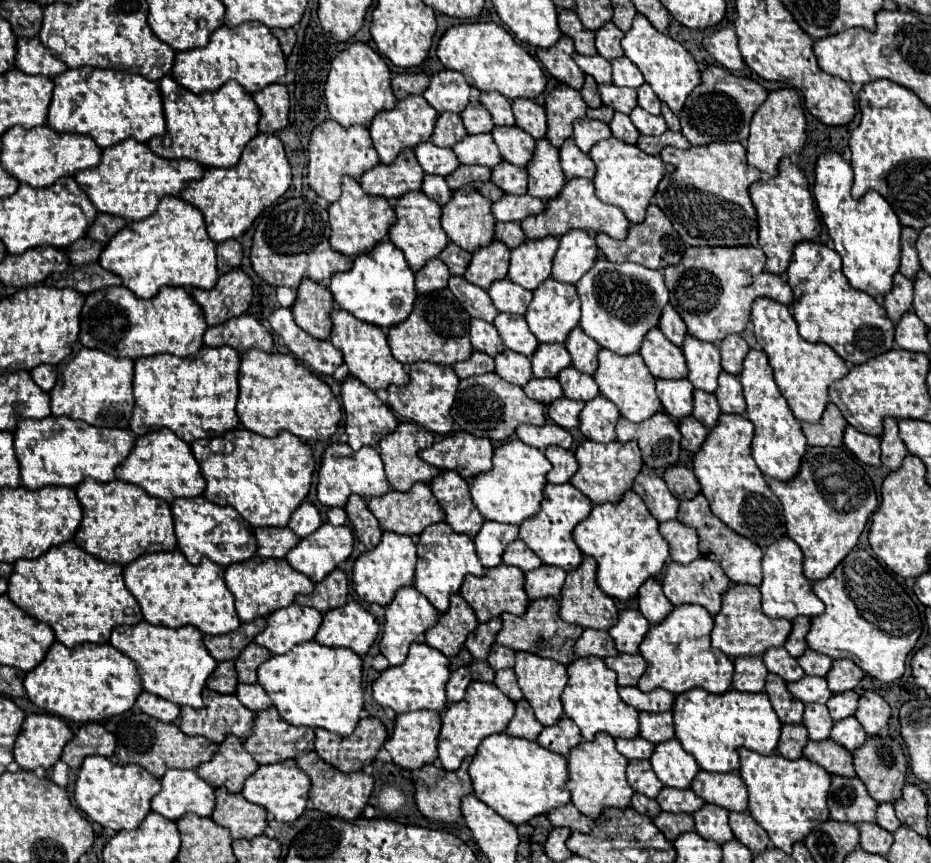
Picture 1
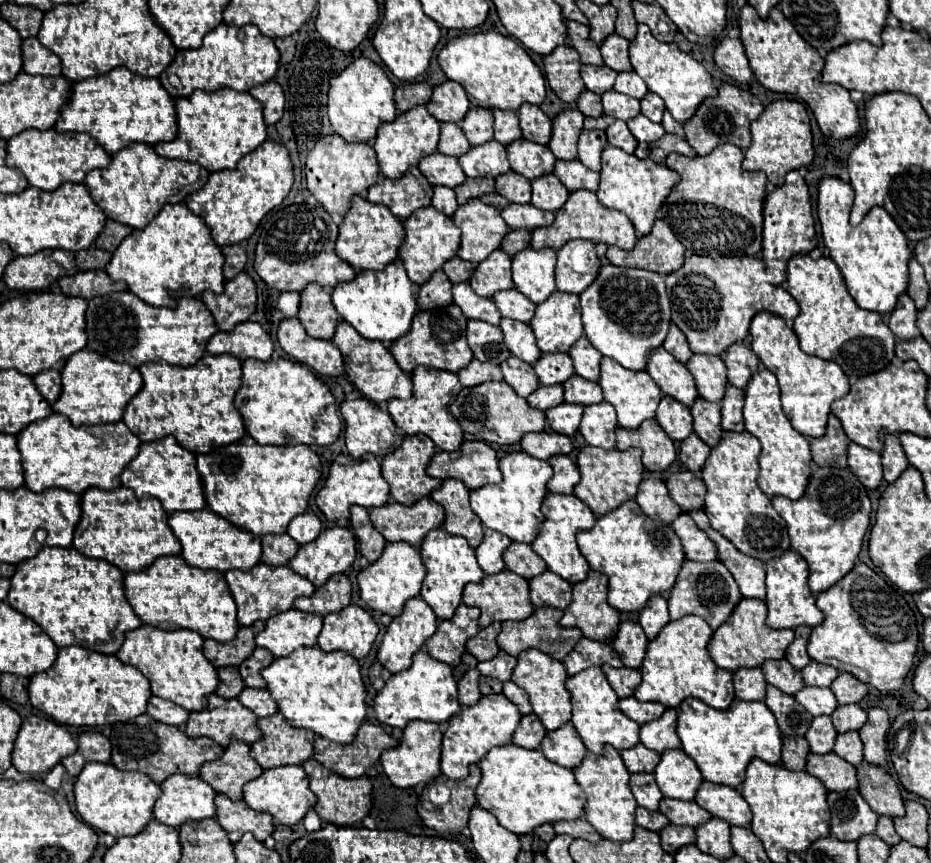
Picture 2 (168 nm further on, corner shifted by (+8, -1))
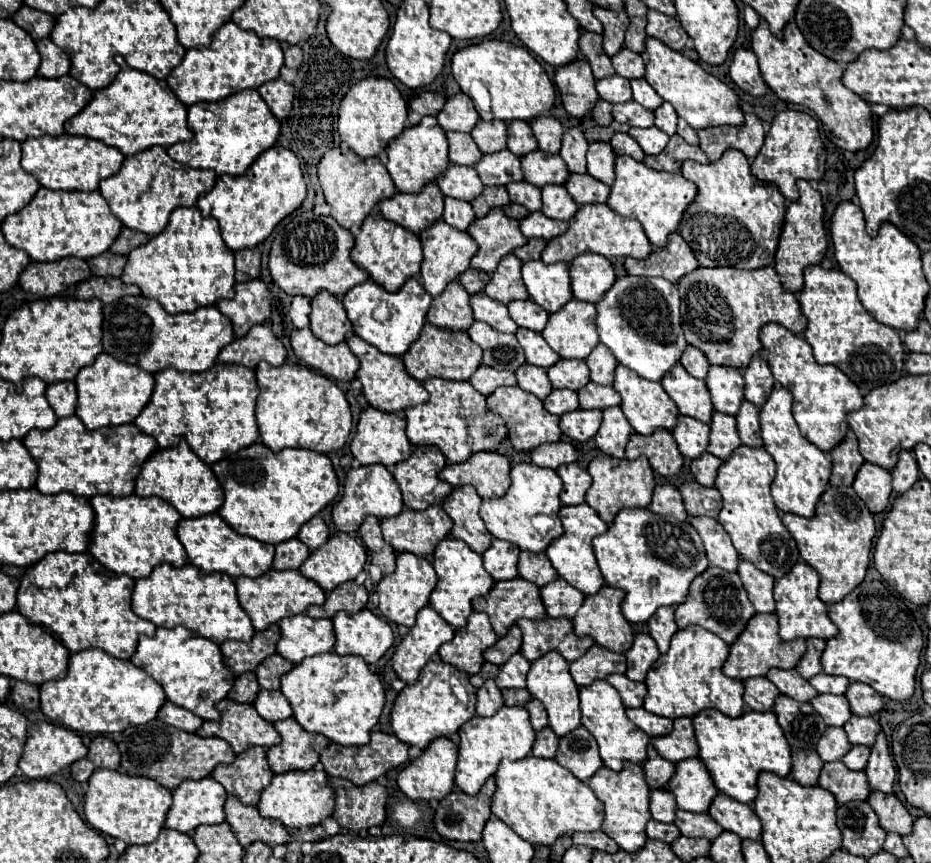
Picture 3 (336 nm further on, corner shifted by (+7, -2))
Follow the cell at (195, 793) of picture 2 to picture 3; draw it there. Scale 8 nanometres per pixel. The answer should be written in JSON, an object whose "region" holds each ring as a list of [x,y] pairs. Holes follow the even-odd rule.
{"region":[[[213,777],[199,781],[183,781],[173,791],[173,805],[167,813],[165,825],[179,833],[193,833],[203,823],[225,821],[223,805],[227,793]]]}

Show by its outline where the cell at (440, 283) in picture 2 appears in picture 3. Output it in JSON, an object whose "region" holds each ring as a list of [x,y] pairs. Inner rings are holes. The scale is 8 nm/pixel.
{"region":[[[457,281],[449,283],[449,287],[439,295],[433,297],[429,307],[429,323],[449,331],[467,331],[471,327],[473,309],[469,307],[469,293]]]}

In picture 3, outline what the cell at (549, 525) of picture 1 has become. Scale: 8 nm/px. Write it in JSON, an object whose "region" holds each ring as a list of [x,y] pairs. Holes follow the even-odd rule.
{"region":[[[587,503],[583,505],[571,505],[571,507],[561,507],[559,517],[563,521],[563,537],[555,539],[549,547],[547,547],[547,555],[553,563],[553,567],[557,569],[559,577],[563,577],[571,587],[579,589],[583,595],[595,595],[603,585],[605,579],[599,571],[597,559],[595,559],[595,551],[593,551],[593,537],[601,535],[607,531],[607,525],[599,519],[597,511],[593,511]]]}

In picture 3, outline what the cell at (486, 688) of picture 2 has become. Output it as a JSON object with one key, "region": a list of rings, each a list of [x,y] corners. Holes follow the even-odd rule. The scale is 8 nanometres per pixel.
{"region":[[[503,689],[505,705],[525,705],[533,699],[533,695],[527,689]]]}

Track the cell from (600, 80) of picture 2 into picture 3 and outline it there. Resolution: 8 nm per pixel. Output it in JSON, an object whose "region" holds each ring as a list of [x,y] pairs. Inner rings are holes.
{"region":[[[621,75],[599,79],[597,81],[597,93],[607,103],[627,103],[633,99],[629,79],[621,77]]]}

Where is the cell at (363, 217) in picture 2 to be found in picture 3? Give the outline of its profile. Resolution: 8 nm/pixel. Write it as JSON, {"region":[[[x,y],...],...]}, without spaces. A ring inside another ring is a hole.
{"region":[[[373,211],[365,219],[363,227],[355,233],[355,247],[351,251],[351,259],[359,267],[363,267],[381,287],[385,287],[387,291],[399,291],[407,279],[417,277],[421,273],[423,251],[421,241],[415,233],[405,227],[397,227],[397,223],[383,219],[379,211]]]}

